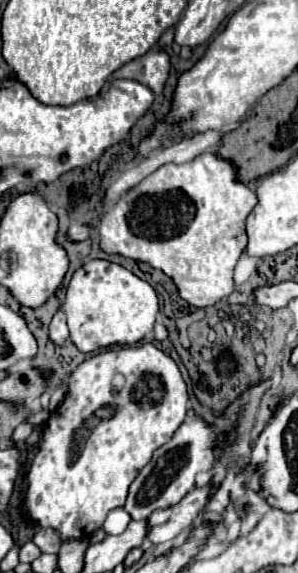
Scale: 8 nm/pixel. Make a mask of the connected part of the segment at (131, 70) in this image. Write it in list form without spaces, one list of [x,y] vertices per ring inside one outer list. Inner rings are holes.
[[[149,51],[137,59],[133,59],[131,63],[125,63],[121,69],[117,69],[113,73],[115,79],[135,79],[143,85],[147,85],[155,95],[163,93],[165,81],[169,77],[169,55],[165,51]]]

